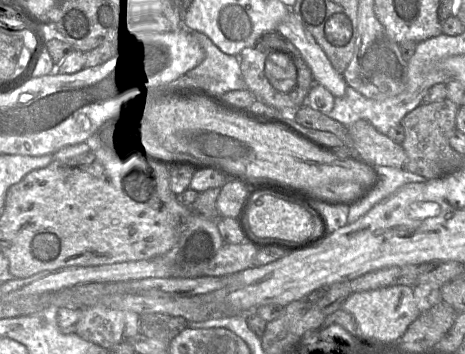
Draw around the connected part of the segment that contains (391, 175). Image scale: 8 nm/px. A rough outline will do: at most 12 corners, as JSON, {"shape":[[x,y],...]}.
{"shape":[[375,166],[379,184],[349,209],[348,223],[407,183],[428,179],[406,169]]}

